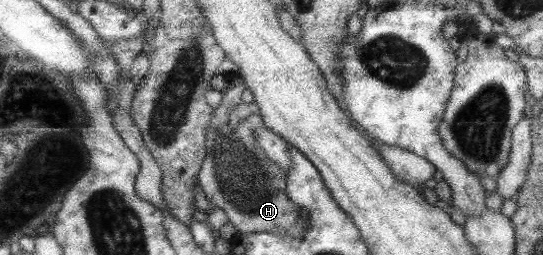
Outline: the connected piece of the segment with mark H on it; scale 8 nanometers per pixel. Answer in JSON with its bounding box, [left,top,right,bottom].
[196,115,307,236]

